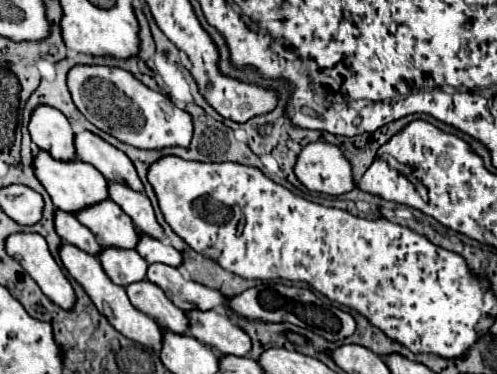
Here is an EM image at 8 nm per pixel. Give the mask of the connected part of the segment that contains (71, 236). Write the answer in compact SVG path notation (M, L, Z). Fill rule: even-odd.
M56 210L54 222L56 222L56 232L64 242L84 250L90 256L98 256L102 252L102 246L98 244L96 236L84 224L80 224L76 220L76 216L70 216L68 212L58 212Z

